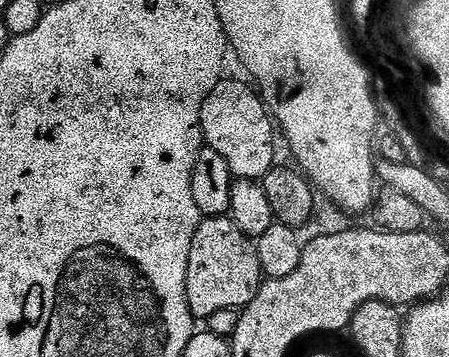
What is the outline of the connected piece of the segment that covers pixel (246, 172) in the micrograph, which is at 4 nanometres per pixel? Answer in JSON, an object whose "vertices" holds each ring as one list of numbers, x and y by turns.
{"vertices":[[224,79,217,87,213,87,201,107,203,140,206,148,217,151,217,155,222,155,225,163,229,163,232,178,262,182,264,175,277,164,277,126,267,112,262,97,250,84,247,85]]}

